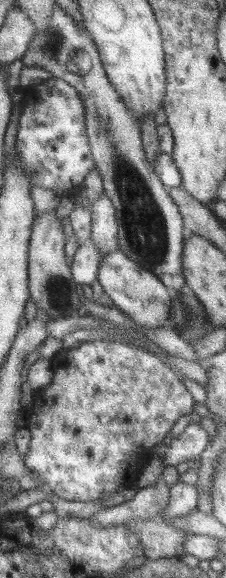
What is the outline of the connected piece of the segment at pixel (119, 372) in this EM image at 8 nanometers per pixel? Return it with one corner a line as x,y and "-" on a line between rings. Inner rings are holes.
90,339
66,351
65,362
56,368
53,381
44,388
44,406
22,414
32,432
29,451
22,456
25,465
44,480
50,492
66,501
97,502
120,489
136,489
142,452
163,442
178,419
194,411
190,392
160,357
136,344

